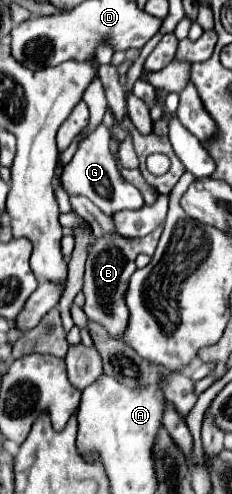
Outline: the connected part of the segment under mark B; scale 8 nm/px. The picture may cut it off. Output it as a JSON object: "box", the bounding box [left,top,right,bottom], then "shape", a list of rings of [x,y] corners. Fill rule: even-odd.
{"box":[85,225,163,339],"shape":[[[159,225],[153,233],[149,233],[143,239],[123,239],[119,235],[105,235],[101,239],[93,241],[93,247],[89,249],[87,255],[87,265],[85,265],[85,315],[87,319],[97,319],[97,323],[103,323],[103,327],[117,339],[121,331],[125,331],[125,323],[129,321],[129,311],[125,307],[125,287],[129,285],[129,279],[133,275],[135,267],[135,257],[140,253],[152,256],[157,247],[159,238],[163,231],[163,225]]]}

